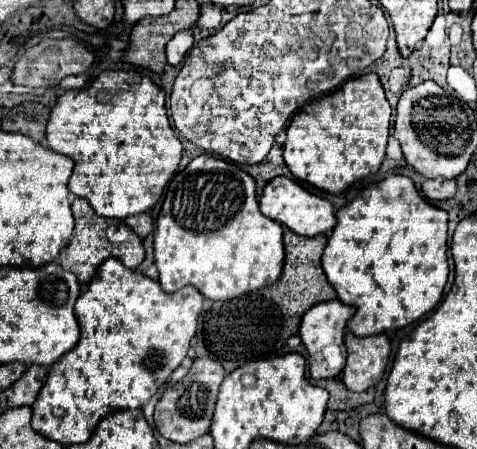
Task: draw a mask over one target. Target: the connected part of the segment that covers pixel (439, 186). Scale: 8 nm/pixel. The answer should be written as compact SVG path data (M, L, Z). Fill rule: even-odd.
M435 178L435 180L425 180L423 186L421 186L423 194L429 198L429 200L449 200L455 196L455 190L457 190L457 184L455 180L445 180L445 178Z

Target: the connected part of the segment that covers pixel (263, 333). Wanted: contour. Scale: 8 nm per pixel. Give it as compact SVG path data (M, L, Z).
M289 228L283 230L285 242L285 266L281 278L259 292L239 296L229 302L211 302L203 312L203 340L207 350L219 360L259 360L275 356L289 336L297 334L303 314L327 300L335 300L337 294L327 282L321 268L321 254L327 238L323 234L305 238Z

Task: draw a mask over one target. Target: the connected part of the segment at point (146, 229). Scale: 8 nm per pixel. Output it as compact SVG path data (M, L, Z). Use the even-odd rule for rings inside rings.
M137 214L137 216L129 216L125 218L125 224L135 230L135 234L139 234L139 238L145 238L151 230L153 230L153 220L149 214Z

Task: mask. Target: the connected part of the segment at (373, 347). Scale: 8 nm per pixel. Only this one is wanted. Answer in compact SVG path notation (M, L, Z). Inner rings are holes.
M347 332L345 346L347 346L347 364L343 368L343 384L351 392L365 392L367 388L375 386L385 372L391 352L389 340L385 334L359 338Z

